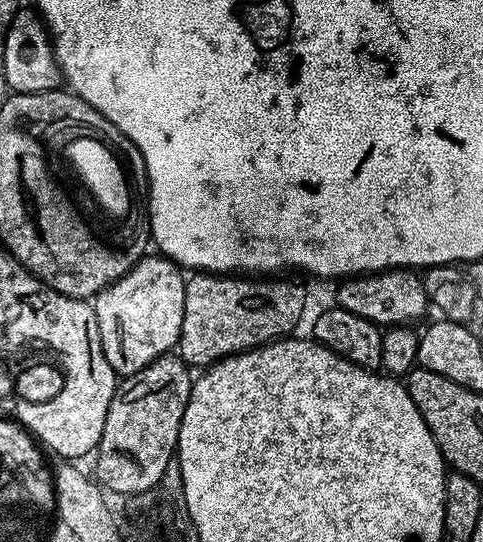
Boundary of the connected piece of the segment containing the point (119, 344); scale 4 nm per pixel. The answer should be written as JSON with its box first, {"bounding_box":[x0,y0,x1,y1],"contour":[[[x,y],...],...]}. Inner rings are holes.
{"bounding_box":[94,255,186,378],"contour":[[[145,255],[126,275],[94,297],[102,350],[120,378],[133,376],[159,356],[169,355],[180,342],[186,276],[175,260],[152,255]]]}

